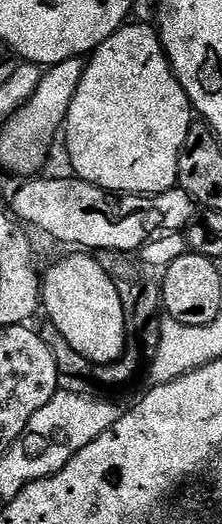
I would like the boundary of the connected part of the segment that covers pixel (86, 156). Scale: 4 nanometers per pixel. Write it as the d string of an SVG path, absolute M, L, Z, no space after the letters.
M136 21L120 27L115 34L107 37L103 45L99 45L88 56L85 72L79 81L79 89L75 89L75 97L69 106L69 112L63 124L63 139L65 135L65 151L69 154L69 163L73 166L72 174L76 178L87 181L91 185L101 187L105 191L120 193L122 195L162 195L174 190L178 186L177 174L179 173L179 153L183 149L183 141L187 141L187 129L195 122L195 112L189 102L183 85L173 72L173 66L169 58L165 56L165 50L161 44L161 37L158 28L153 25L146 25Z

